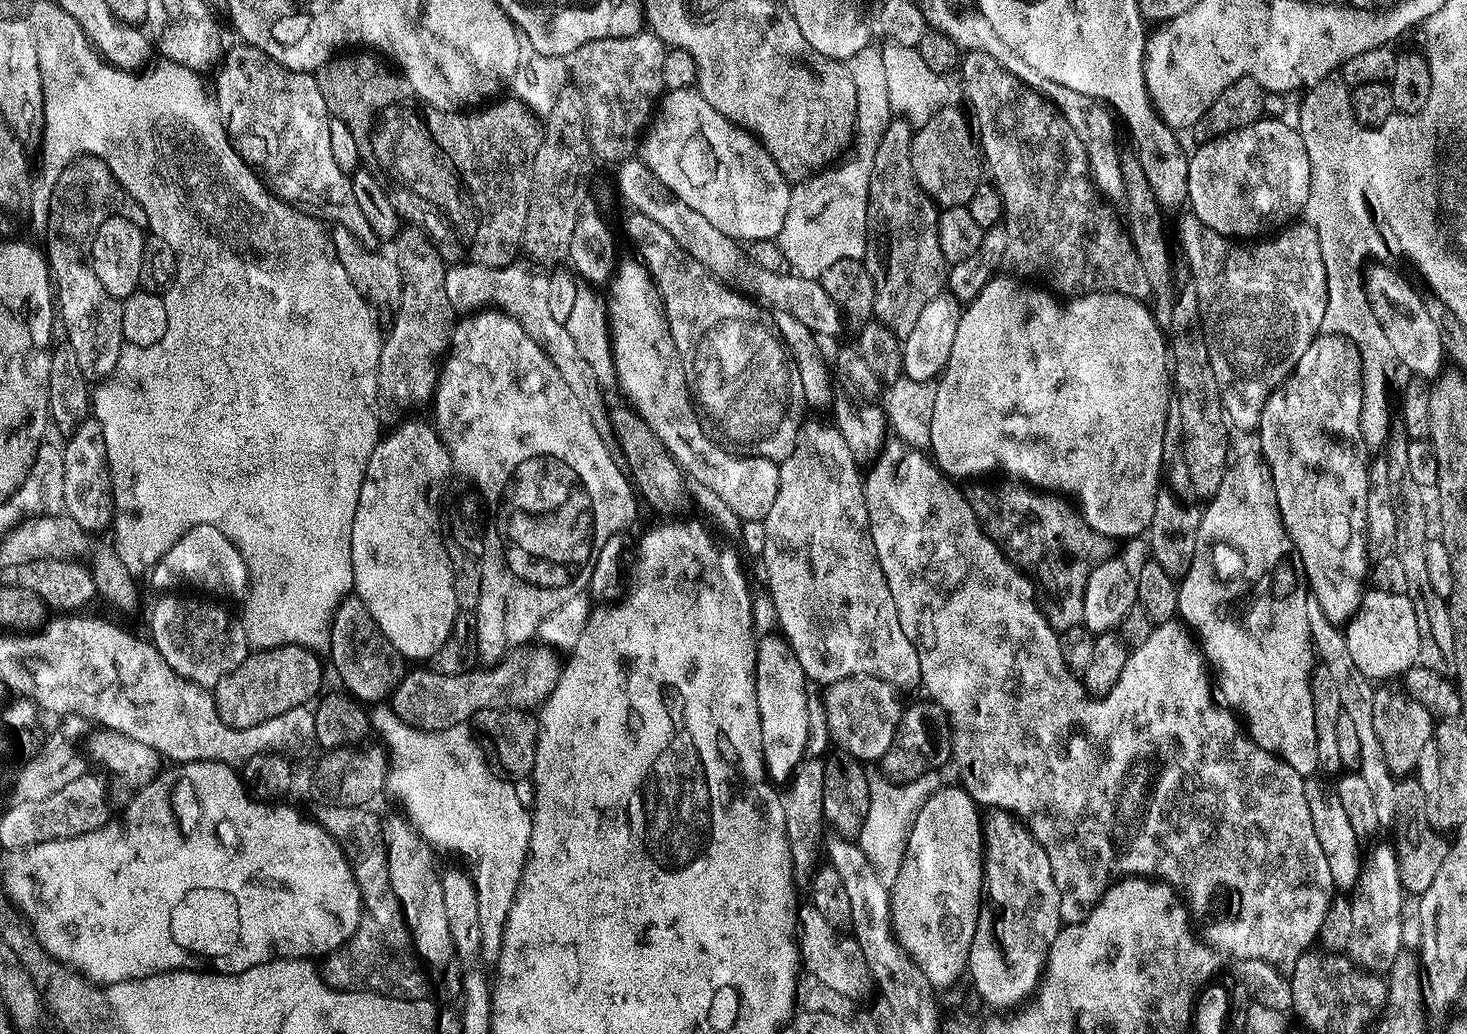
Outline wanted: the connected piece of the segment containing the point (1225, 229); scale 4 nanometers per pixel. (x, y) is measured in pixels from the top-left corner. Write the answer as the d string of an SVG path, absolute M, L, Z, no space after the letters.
M1261 118L1242 130L1234 130L1217 140L1211 140L1188 161L1186 204L1192 207L1191 215L1203 227L1229 238L1256 238L1263 228L1268 228L1287 208L1301 203L1308 187L1305 150L1297 129L1290 123Z

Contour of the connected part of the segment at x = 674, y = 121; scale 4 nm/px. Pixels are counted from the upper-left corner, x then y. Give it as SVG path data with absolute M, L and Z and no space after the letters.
M691 87L673 88L663 93L651 117L650 127L643 133L644 149L640 156L644 159L649 174L666 191L673 192L686 207L693 208L711 231L720 232L737 242L762 240L769 235L768 215L772 212L768 205L768 188L764 185L763 178L756 173L755 166L740 153L732 132L734 133L734 126L731 122L715 112L701 98L699 91Z

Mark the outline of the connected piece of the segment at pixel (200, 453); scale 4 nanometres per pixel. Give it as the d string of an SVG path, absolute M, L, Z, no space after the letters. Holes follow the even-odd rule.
M165 59L159 63L157 68L149 70L148 76L136 76L140 74L118 68L113 72L92 72L88 80L96 84L96 96L92 96L96 104L72 104L72 148L80 148L80 144L84 144L84 148L100 148L100 158L108 160L108 168L116 175L117 182L140 203L152 231L149 233L168 245L175 256L175 274L163 295L166 330L162 338L149 348L125 347L116 359L116 368L104 382L108 384L102 385L97 392L95 389L90 396L90 412L102 432L112 483L110 535L116 539L114 555L118 560L128 560L132 552L140 550L146 542L160 544L164 556L166 550L192 528L218 530L236 548L237 556L247 569L248 609L244 612L242 627L248 634L249 645L263 650L297 644L301 648L317 650L328 644L332 613L353 591L350 538L364 471L378 439L375 426L368 421L368 395L374 392L382 336L376 333L373 317L363 311L360 313L356 309L357 301L351 295L344 296L343 290L336 285L332 277L334 264L329 249L328 252L324 249L326 236L320 233L316 225L319 223L269 191L265 181L244 165L243 158L232 149L233 141L217 115L217 109L210 103L209 95L207 98L200 90L193 69L181 68ZM76 108L100 112L100 120L76 120ZM132 144L140 144L140 152L144 152L140 160L124 160L124 148L132 148Z

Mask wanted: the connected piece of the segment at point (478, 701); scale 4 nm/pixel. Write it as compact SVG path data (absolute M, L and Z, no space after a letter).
M514 650L507 653L501 659L503 661L494 668L486 670L471 670L470 668L458 675L442 676L426 668L414 672L409 671L405 673L390 697L391 711L405 724L410 724L415 728L423 731L443 731L449 724L457 723L459 721L457 718L462 717L465 720L470 720L483 709L500 708L506 703L511 708L520 708L522 704L520 691L531 682L532 676L524 668L523 658L516 652L519 651Z

